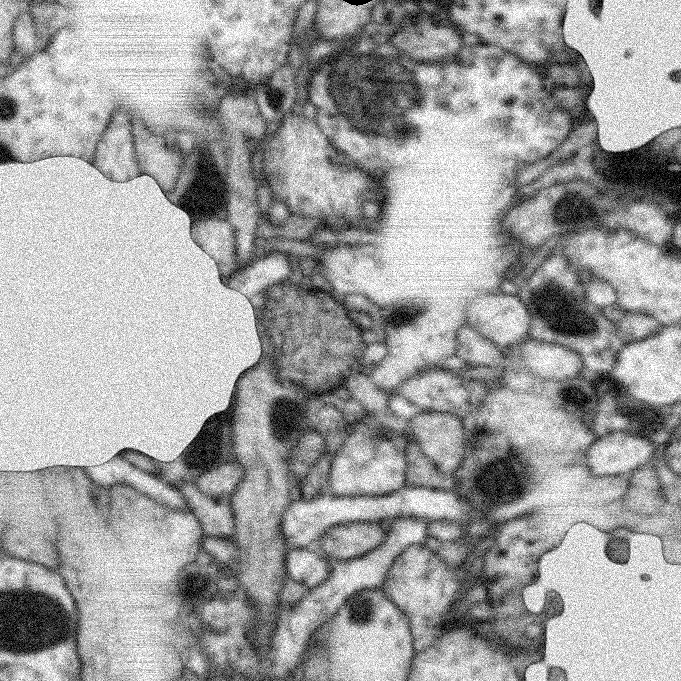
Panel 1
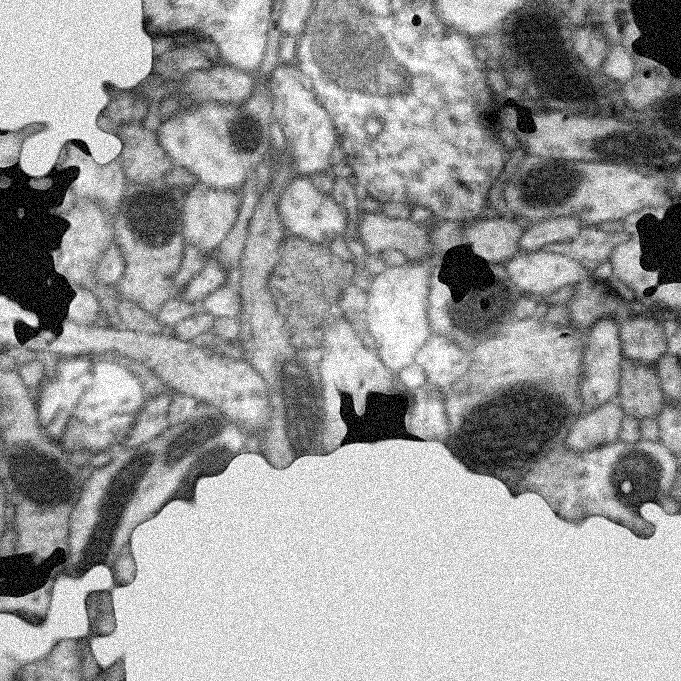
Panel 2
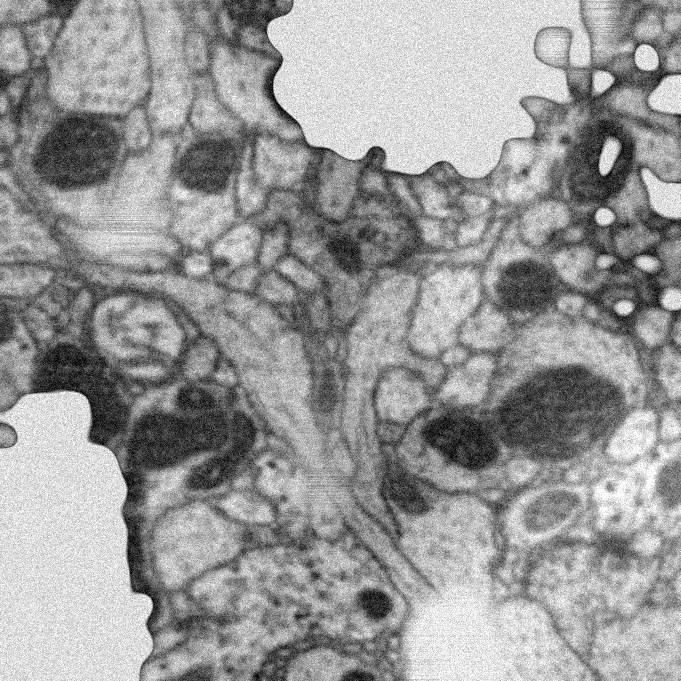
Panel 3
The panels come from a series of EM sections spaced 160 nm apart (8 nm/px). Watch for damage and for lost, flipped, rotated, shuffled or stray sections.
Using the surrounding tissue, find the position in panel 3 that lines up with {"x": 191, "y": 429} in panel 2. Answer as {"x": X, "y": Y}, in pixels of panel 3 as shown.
{"x": 234, "y": 386}

